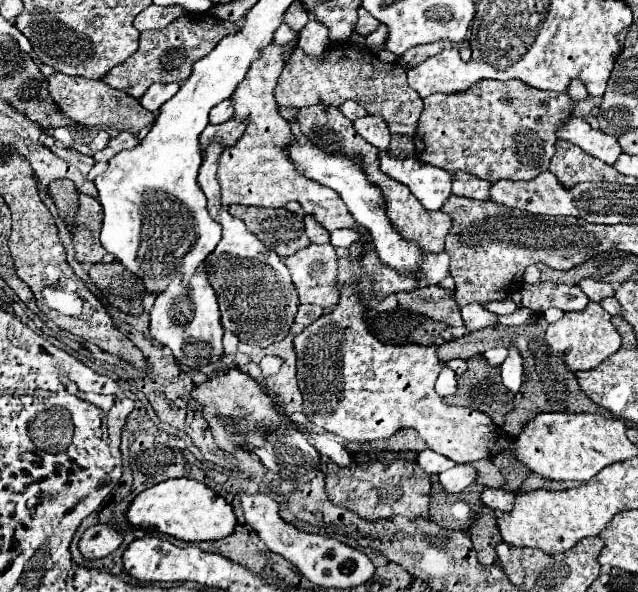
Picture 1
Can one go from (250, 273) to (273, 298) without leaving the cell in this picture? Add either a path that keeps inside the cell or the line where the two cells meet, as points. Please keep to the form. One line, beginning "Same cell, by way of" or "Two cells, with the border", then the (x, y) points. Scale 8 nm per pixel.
Same cell, by way of (262, 286)

